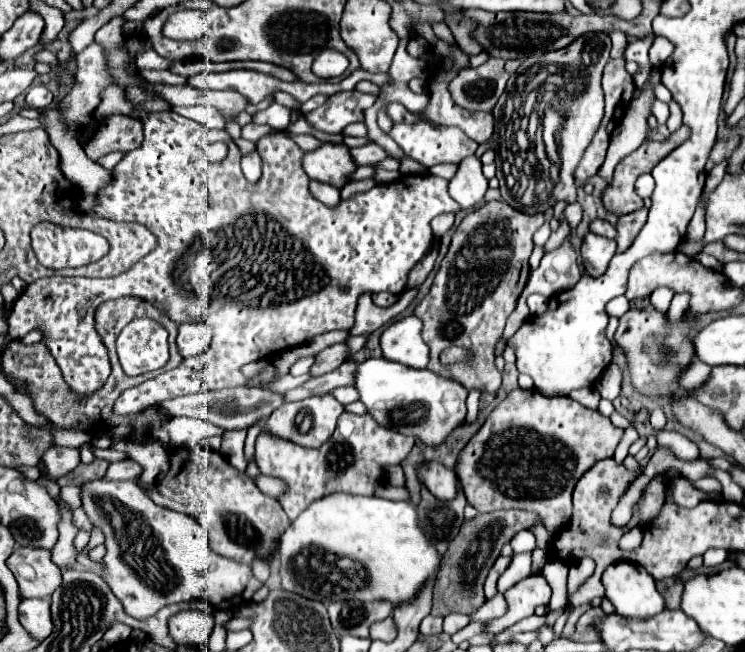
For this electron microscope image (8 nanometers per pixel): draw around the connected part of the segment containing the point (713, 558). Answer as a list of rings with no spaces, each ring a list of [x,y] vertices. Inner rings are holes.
[[[712,548],[712,550],[708,550],[706,556],[704,556],[704,566],[708,566],[708,568],[720,566],[720,564],[726,560],[726,556],[728,556],[728,552],[724,552],[724,550],[720,550],[720,548]]]

